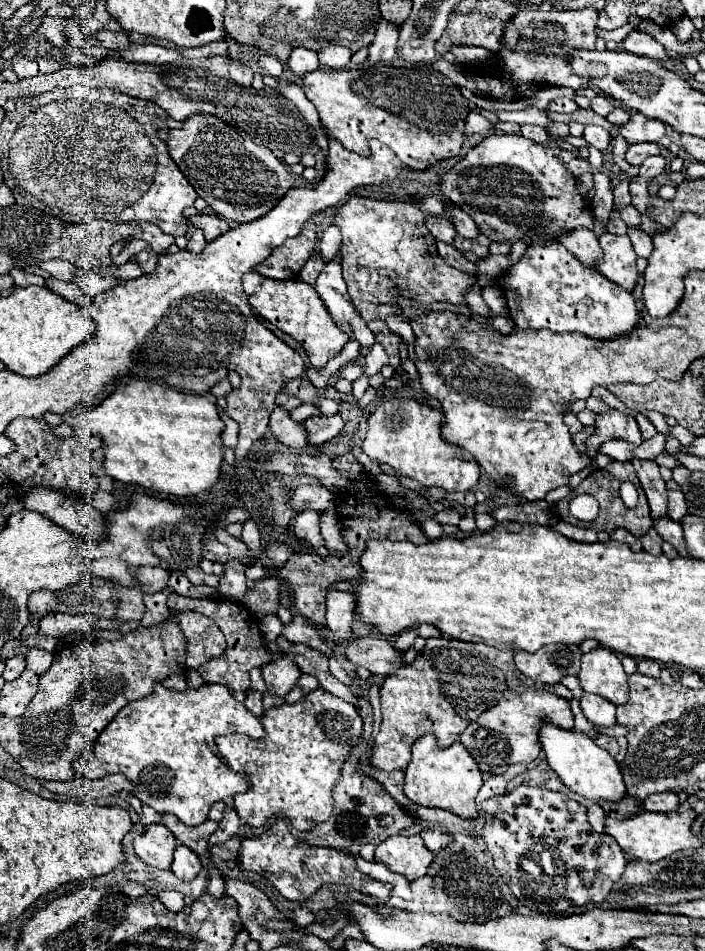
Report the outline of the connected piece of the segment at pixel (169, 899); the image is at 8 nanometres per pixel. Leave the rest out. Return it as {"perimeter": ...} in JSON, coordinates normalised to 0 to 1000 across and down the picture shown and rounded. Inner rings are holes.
{"perimeter":[[[227,937],[224,944],[244,959],[254,959],[262,954],[261,942],[251,937]]]}

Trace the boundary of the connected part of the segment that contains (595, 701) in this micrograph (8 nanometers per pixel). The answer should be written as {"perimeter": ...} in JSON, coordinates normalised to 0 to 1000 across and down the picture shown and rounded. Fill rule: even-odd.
{"perimeter":[[[828,728],[828,732],[823,734],[823,744],[840,761],[848,761],[848,763],[871,763],[874,761],[874,742],[854,732]]]}

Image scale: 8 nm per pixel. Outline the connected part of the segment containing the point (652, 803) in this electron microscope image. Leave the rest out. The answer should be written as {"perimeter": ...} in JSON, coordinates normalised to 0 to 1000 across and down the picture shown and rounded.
{"perimeter":[[[942,833],[942,835],[925,835],[925,839],[913,841],[913,852],[922,854],[953,854],[962,848],[962,835]]]}

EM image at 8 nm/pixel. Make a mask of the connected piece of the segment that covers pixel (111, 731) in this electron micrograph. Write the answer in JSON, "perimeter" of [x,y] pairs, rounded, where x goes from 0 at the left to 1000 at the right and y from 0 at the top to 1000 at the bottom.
{"perimeter":[[[221,717],[216,730],[184,738],[182,742],[176,742],[176,747],[170,747],[170,751],[142,770],[139,778],[122,787],[122,791],[102,803],[102,808],[122,818],[148,818],[150,814],[170,812],[196,826],[196,839],[201,841],[201,845],[210,845],[224,854],[241,854],[264,869],[284,869],[295,860],[295,852],[304,843],[323,841],[332,835],[352,831],[349,816],[332,812],[306,789],[304,774],[323,770],[352,772],[355,776],[374,774],[369,757],[357,753],[355,747],[343,738],[338,738],[315,719],[238,726],[230,717]]]}

